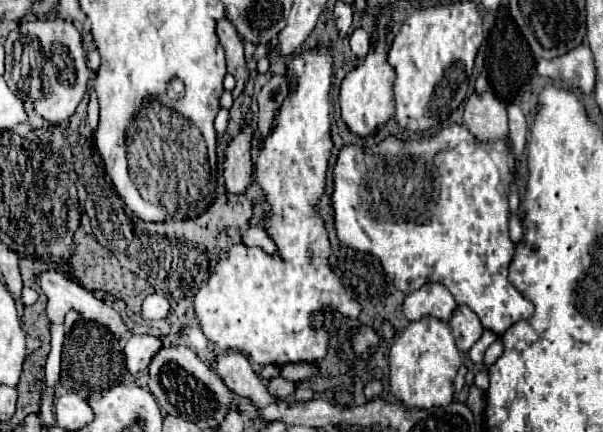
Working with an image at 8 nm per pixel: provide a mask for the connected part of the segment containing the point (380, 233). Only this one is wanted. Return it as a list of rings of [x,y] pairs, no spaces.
[[[452,124],[452,126],[444,128],[436,138],[420,140],[420,142],[416,142],[416,140],[402,142],[402,140],[396,140],[396,138],[390,136],[382,144],[372,146],[372,150],[368,150],[368,152],[360,150],[360,146],[344,146],[338,152],[338,158],[336,158],[334,190],[332,190],[332,196],[330,196],[330,204],[334,208],[334,228],[336,228],[336,234],[338,234],[340,242],[348,244],[354,250],[370,252],[370,254],[378,256],[380,262],[382,262],[384,272],[392,278],[394,286],[398,290],[402,290],[404,294],[416,292],[424,284],[442,284],[442,286],[446,286],[450,290],[450,294],[454,296],[454,300],[458,304],[464,304],[464,306],[472,308],[480,316],[482,326],[486,330],[492,330],[494,334],[504,334],[514,322],[530,318],[534,314],[532,302],[528,302],[508,282],[508,264],[510,264],[510,260],[514,256],[514,244],[512,244],[512,240],[508,236],[508,210],[510,210],[508,208],[508,188],[510,188],[512,176],[514,176],[514,154],[508,150],[506,140],[480,142],[468,132],[466,126],[458,126],[458,124]]]

